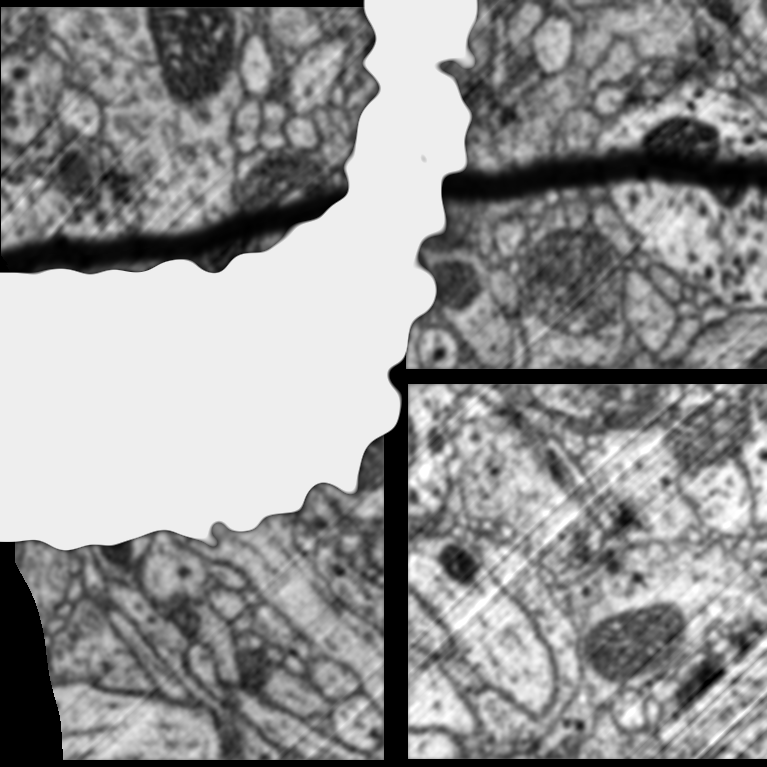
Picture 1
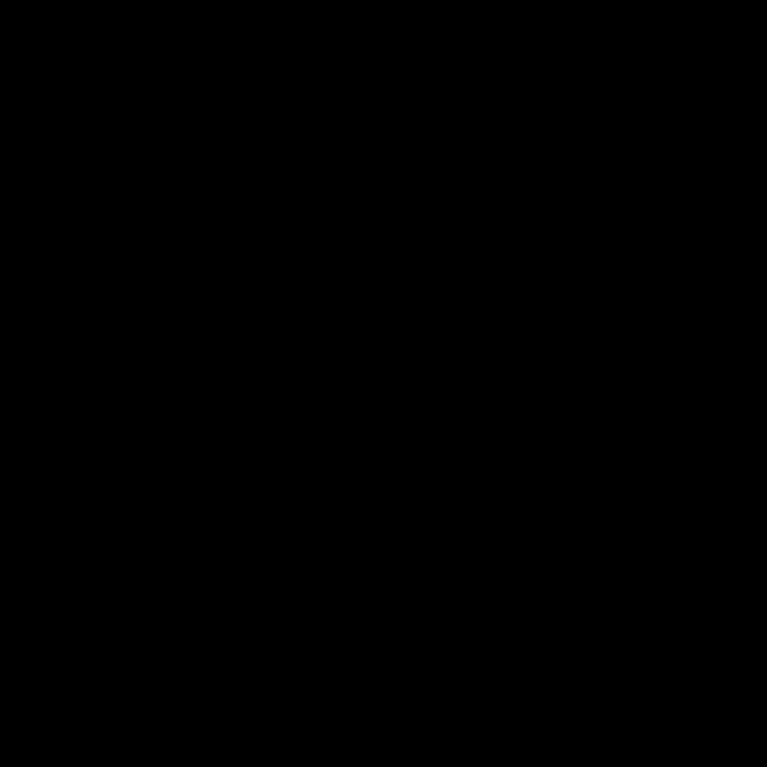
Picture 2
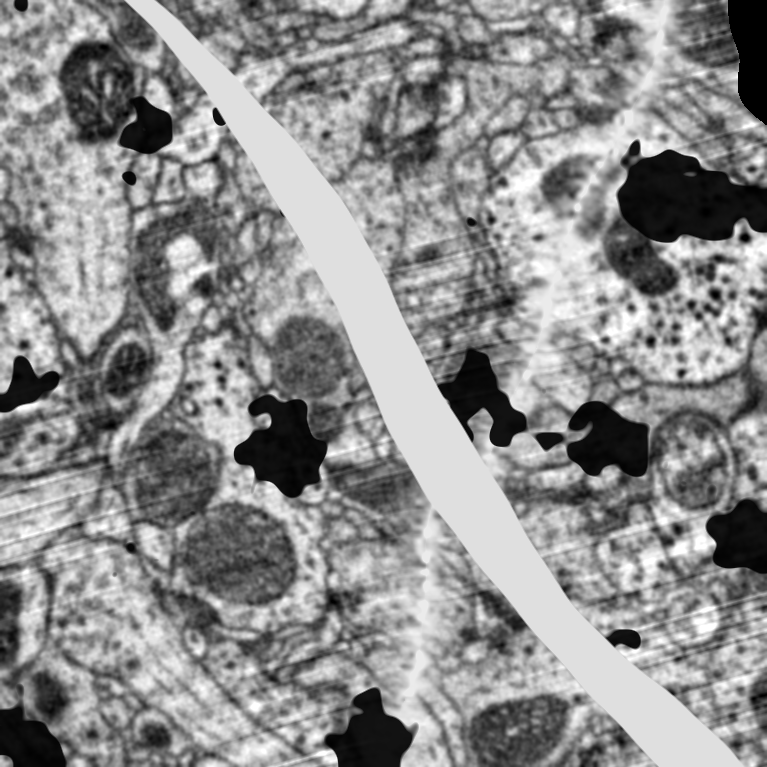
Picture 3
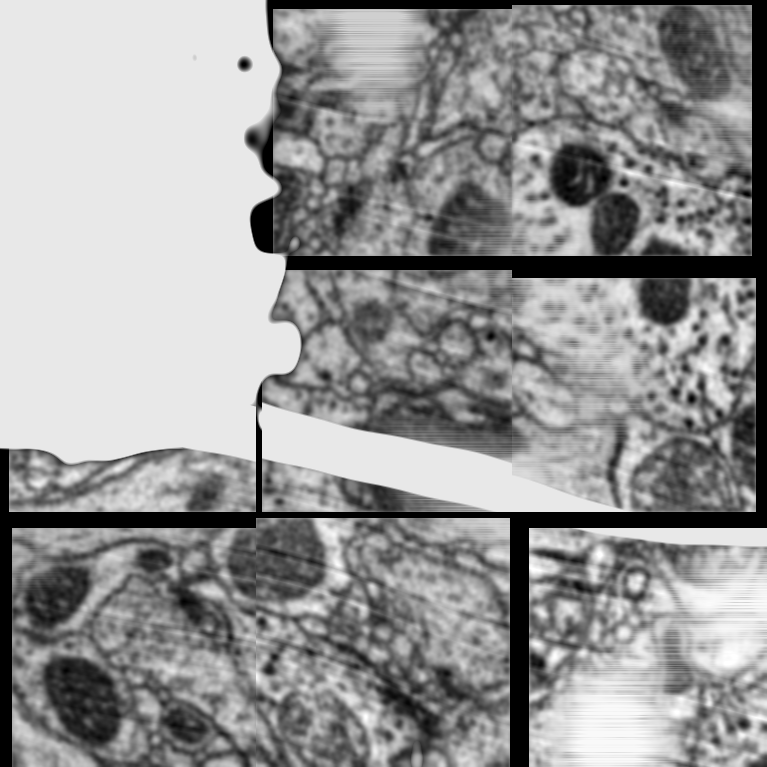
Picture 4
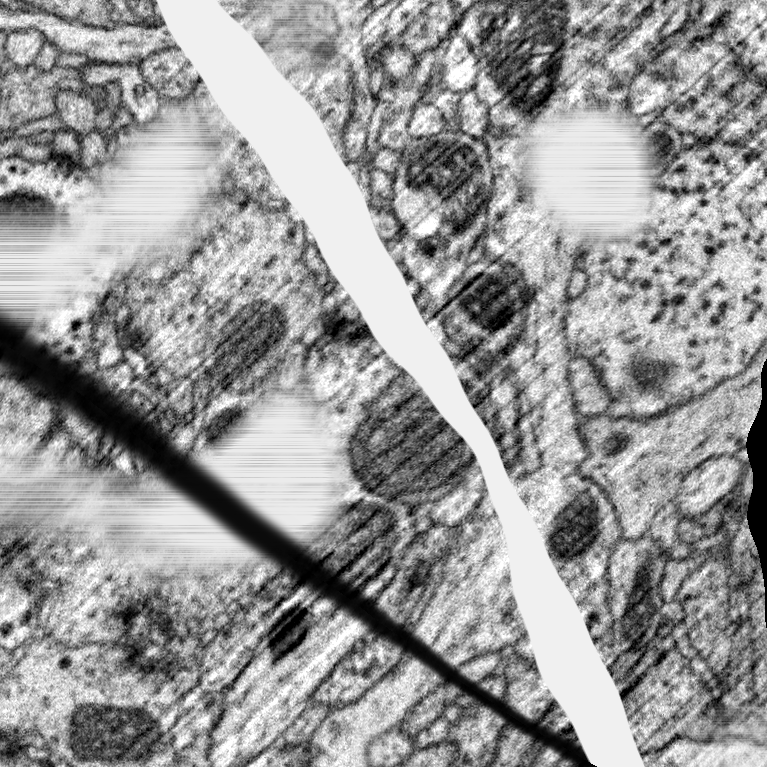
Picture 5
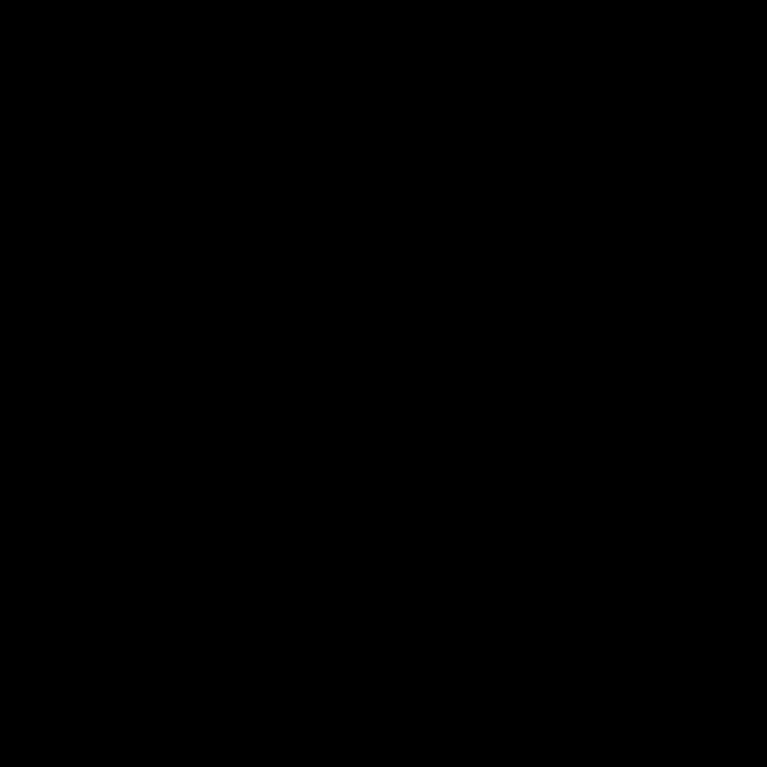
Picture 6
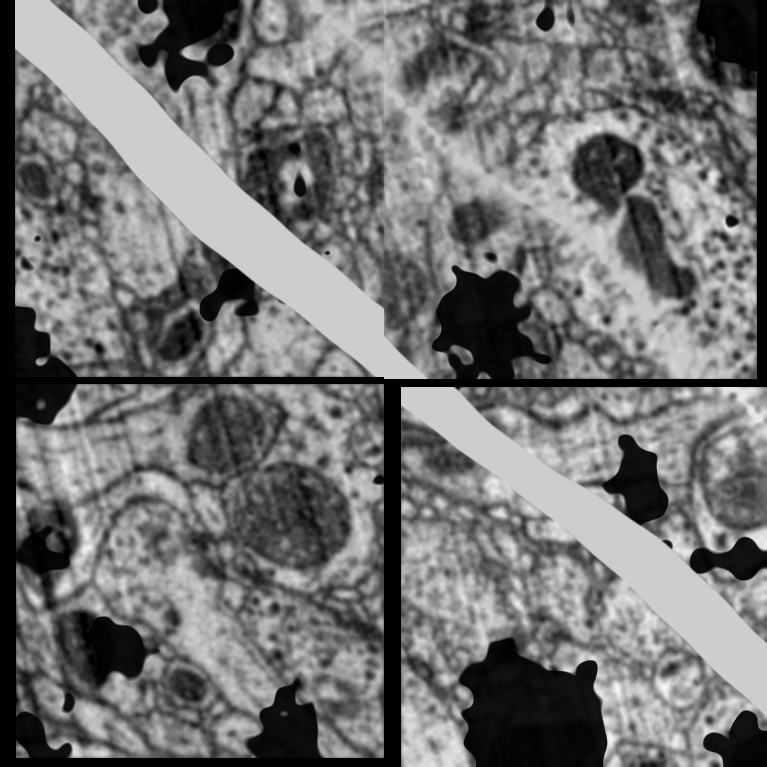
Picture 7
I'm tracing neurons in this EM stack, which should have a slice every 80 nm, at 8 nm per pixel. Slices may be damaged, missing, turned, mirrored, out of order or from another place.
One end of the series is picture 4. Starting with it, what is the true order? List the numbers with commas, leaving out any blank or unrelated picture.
4, 7, 3, 1, 5

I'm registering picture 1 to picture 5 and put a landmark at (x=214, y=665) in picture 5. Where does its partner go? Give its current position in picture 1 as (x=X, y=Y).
(x=536, y=588)

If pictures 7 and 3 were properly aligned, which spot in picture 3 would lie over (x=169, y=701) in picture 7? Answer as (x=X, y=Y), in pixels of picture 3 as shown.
(x=135, y=748)

